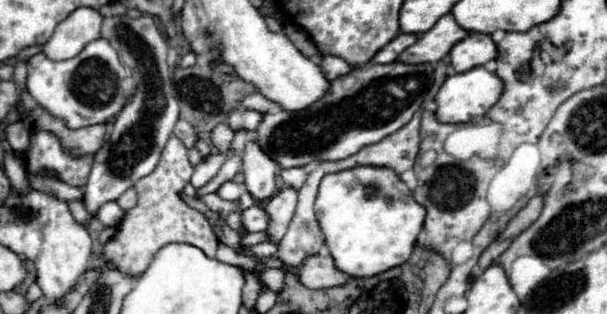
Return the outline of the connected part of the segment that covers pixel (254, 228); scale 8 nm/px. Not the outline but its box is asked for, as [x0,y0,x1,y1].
[241,204,269,232]

